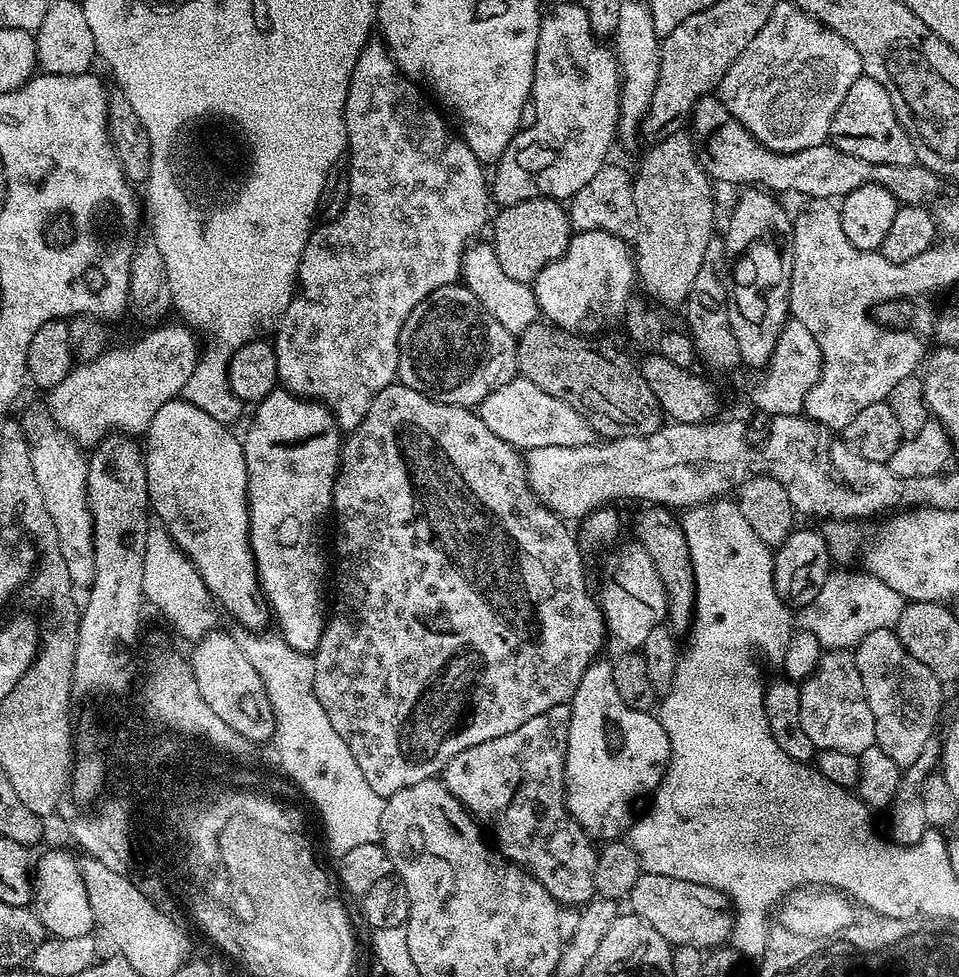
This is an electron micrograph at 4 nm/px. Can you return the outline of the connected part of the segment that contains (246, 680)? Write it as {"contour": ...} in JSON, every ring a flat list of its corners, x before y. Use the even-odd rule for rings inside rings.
{"contour":[[220,631,205,632,195,641,196,649,193,650,192,656,190,655,192,673,196,676,198,690,206,702,206,706,210,706,210,710,214,710,214,714,218,714,218,718,222,718,222,722,226,722,226,726,238,730,238,734,242,734,247,740,260,746,263,740,271,741,276,735,276,719,272,717,272,707,264,689,264,683,258,670,254,670,250,658,244,652,243,643]]}

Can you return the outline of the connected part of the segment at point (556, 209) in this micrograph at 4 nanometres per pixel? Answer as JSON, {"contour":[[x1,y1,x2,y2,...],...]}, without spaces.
{"contour":[[535,196,526,202,501,207,499,211,490,224,490,243,494,254,503,272,514,278,514,282,532,284,546,266,562,258,573,238,574,227,569,219,569,209,549,196]]}

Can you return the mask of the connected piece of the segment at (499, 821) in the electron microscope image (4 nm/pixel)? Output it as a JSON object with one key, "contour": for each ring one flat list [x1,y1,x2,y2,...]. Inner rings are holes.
{"contour":[[548,714,535,716,500,738,490,738,488,742,462,750,462,754,454,754,442,769,442,779,450,794,461,800,489,833,492,831,496,835,495,847,504,857,546,886,557,904,584,906,594,896,592,880,596,877,598,848,586,829,569,817,564,791,564,753,558,750,550,717]]}

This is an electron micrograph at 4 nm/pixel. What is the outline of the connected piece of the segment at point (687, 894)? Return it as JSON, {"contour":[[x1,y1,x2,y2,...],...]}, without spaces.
{"contour":[[670,878,670,882,676,884,676,890,660,890,662,896,656,894,654,898,638,898,638,911,635,915,642,917,650,926,654,926,654,930,658,930,658,934,662,934,662,938,666,938,669,945,693,944,695,948,701,950,721,947,731,937,733,930,734,912,728,897,714,888,682,882,678,878]]}

